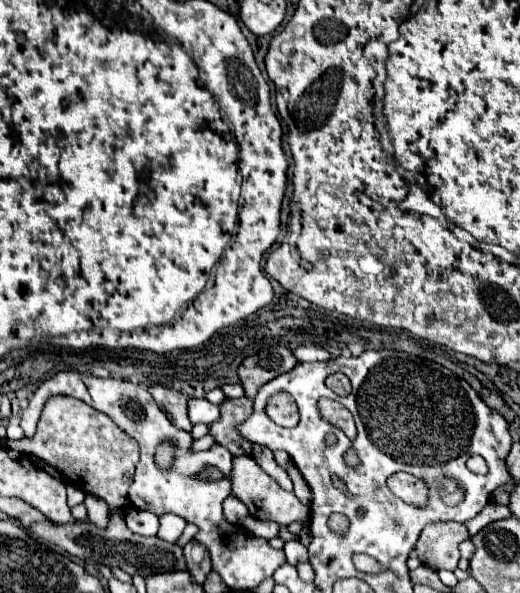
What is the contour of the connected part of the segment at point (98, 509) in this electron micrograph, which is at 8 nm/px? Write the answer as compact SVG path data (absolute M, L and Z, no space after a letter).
M87 494L84 504L88 510L89 520L94 521L98 527L105 529L107 525L106 514L108 514L108 506L105 501L94 495Z

